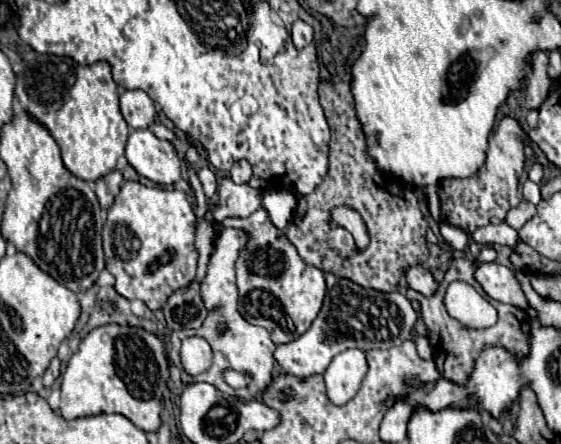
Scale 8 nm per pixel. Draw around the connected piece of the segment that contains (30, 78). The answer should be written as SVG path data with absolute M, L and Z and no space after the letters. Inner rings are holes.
M36 55L34 65L18 75L16 97L20 107L50 131L72 175L96 183L116 169L116 161L124 155L128 125L118 107L118 91L108 63L82 67L68 57Z

